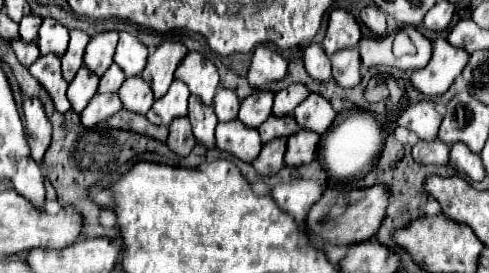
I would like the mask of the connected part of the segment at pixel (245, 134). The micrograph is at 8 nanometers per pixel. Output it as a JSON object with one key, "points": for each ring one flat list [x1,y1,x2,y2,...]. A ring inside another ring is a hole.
{"points":[[241,120,221,122,217,126,215,138,217,138,219,150,229,152,229,154,241,158,243,162,253,162,263,146,263,142,259,138,259,130,245,126]]}

